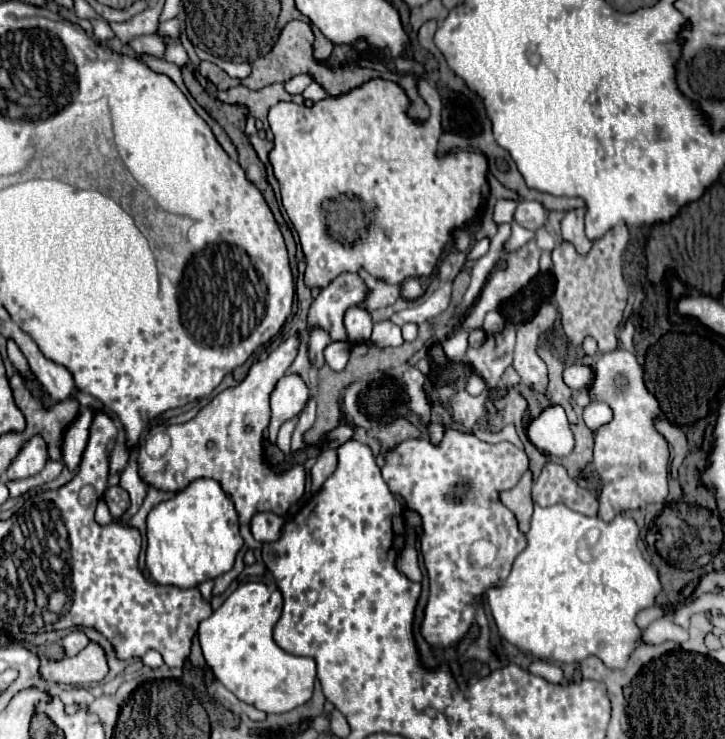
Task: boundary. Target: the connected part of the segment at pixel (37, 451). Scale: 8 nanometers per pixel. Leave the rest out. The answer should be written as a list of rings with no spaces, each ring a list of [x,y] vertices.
[[[35,435],[29,443],[25,443],[25,447],[21,449],[21,453],[15,457],[15,461],[9,465],[7,469],[7,479],[17,481],[17,479],[27,479],[31,475],[37,475],[47,463],[47,447],[45,441]]]

